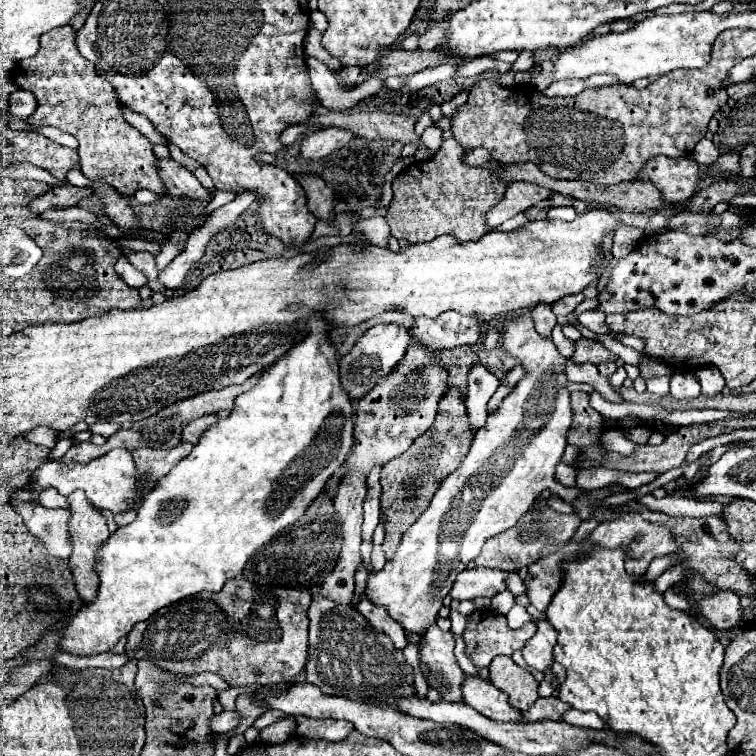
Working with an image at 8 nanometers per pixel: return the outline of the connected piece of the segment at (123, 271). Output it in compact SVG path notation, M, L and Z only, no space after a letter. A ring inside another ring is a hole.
M124 256L116 262L116 272L124 278L124 282L128 284L128 286L134 286L134 288L142 288L142 286L146 286L148 284L148 280L146 280L146 276L140 272L140 270L136 270Z

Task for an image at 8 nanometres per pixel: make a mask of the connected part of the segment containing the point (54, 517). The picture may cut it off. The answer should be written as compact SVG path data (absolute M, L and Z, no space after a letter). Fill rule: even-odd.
M12 502L22 514L28 530L44 544L48 554L66 560L72 552L68 536L68 510L50 510L36 502Z

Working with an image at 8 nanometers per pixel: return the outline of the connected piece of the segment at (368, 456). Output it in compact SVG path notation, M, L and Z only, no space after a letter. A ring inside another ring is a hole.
M412 344L402 358L400 366L384 378L378 386L370 390L362 400L356 404L356 426L354 426L354 448L352 454L346 460L348 472L344 474L344 480L338 488L338 494L334 498L334 510L340 516L342 522L342 550L336 568L328 578L322 582L320 594L324 598L332 598L338 604L350 604L354 594L354 574L358 566L362 564L360 554L360 534L362 534L362 502L366 498L366 476L372 470L372 466L384 466L386 462L394 460L396 456L404 454L412 442L424 434L436 416L438 402L444 396L446 390L446 370L442 366L434 364L432 350Z

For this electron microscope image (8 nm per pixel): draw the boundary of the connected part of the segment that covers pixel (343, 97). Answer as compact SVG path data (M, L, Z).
M308 58L306 66L308 66L308 72L310 72L312 90L318 98L318 102L324 108L330 108L330 110L340 110L340 112L348 110L348 108L356 106L360 100L364 100L370 94L380 92L384 88L384 82L376 80L374 76L356 84L354 88L344 88L322 62Z

